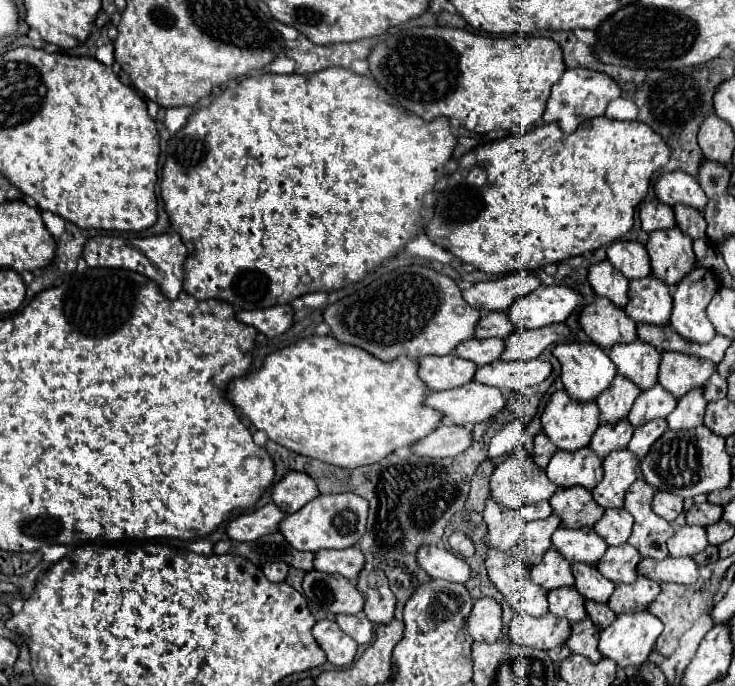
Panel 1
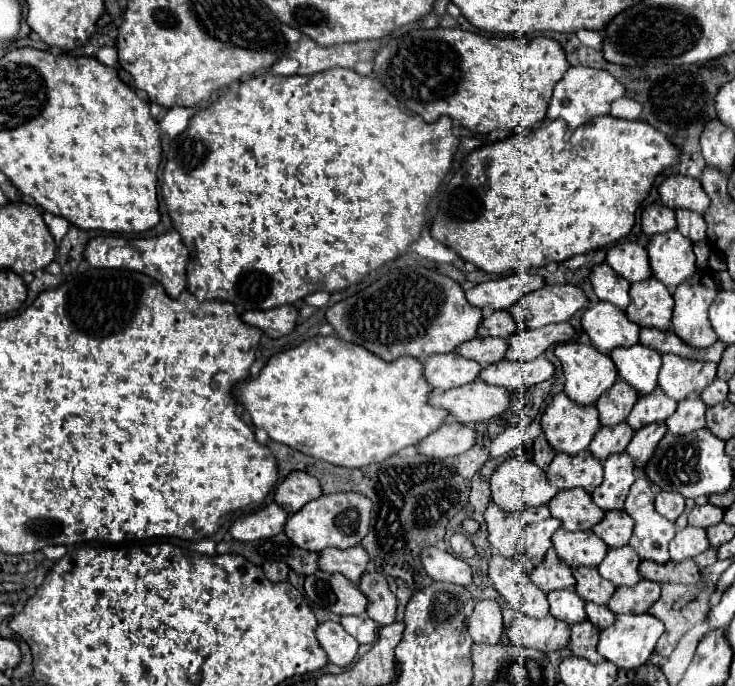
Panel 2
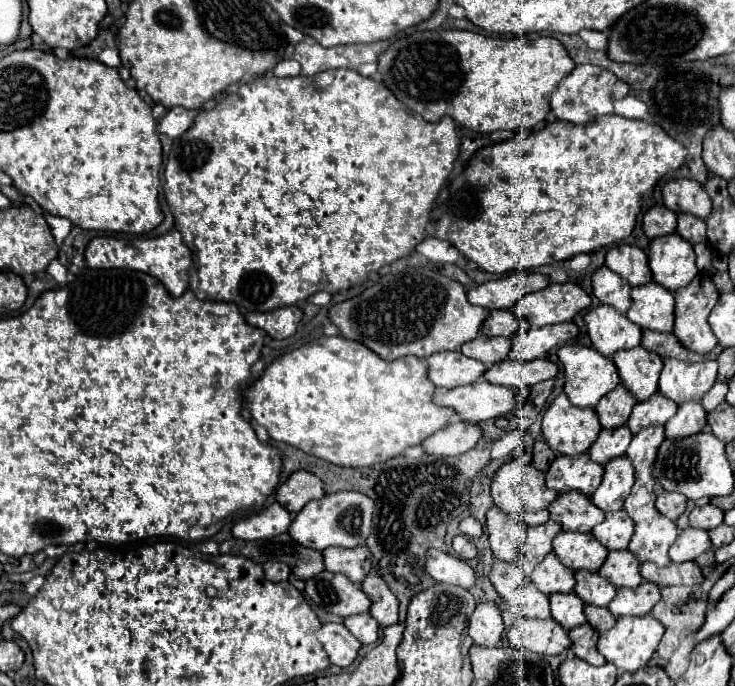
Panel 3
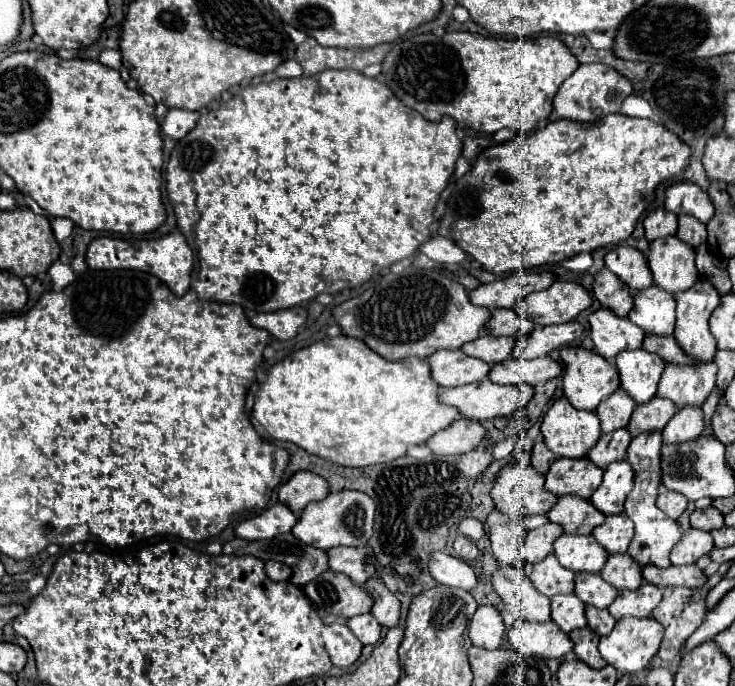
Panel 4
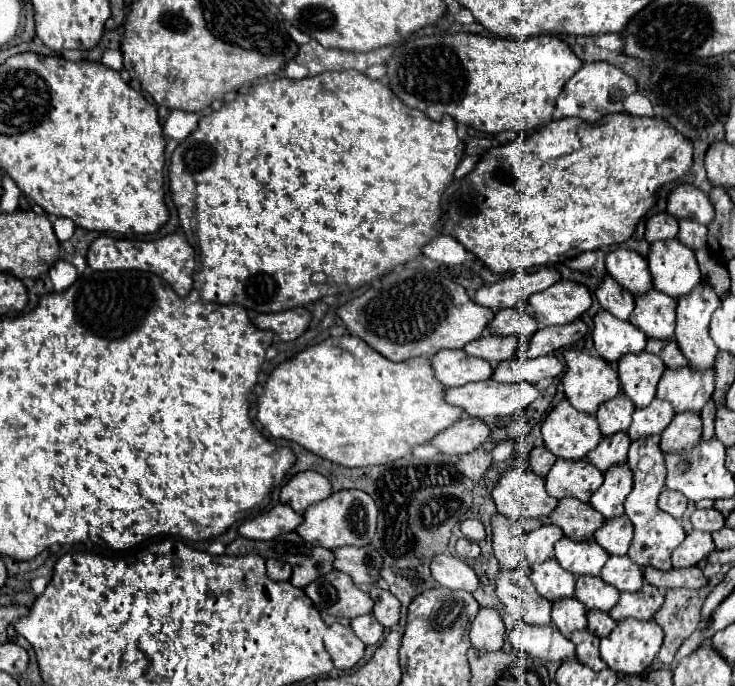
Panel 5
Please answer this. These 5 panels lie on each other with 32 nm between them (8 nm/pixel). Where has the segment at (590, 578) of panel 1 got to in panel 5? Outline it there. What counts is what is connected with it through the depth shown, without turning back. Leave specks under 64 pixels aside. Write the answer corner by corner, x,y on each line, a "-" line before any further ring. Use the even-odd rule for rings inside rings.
578,576
576,598
588,610
596,608
596,610
608,612
616,604
616,598
620,598
620,592
616,592
616,588
612,588
610,584
604,584
600,576

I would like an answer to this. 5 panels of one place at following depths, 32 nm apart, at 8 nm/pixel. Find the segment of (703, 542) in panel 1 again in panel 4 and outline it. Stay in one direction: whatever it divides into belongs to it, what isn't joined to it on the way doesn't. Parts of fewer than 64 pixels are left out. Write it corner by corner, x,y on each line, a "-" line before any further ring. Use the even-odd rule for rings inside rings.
686,530
682,540
672,548
670,552
670,560
672,564
692,564
696,562
700,556
708,554
714,548
712,544
712,536
704,530

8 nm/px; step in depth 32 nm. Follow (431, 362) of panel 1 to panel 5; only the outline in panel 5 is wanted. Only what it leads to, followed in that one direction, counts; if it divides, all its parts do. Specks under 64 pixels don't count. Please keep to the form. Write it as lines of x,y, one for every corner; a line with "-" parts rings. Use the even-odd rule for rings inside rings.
440,350
430,358
430,362
436,380
446,388
486,380
492,376
492,364
468,356
464,350

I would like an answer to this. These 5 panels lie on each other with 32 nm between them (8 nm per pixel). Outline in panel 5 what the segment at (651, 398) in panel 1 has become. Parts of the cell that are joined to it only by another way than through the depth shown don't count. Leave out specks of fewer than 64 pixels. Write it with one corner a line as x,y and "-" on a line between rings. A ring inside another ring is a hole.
654,398
652,404
644,408
636,408
632,414
632,424
628,428
630,440
638,440
640,436
654,436
662,434
662,430
670,424
674,418
674,408
666,400

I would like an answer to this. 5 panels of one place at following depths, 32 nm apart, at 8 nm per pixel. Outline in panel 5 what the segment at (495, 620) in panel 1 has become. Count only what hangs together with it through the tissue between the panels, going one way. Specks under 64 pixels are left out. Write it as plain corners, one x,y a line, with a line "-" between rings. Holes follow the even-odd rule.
480,608
470,624
470,640
474,648
496,652
504,644
504,622
494,608

